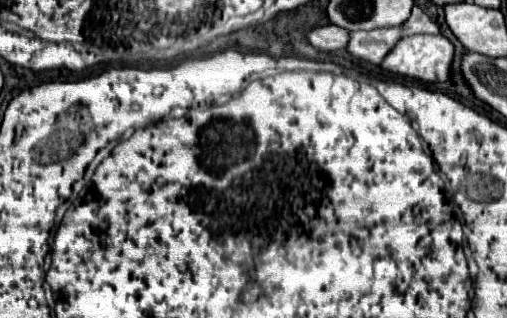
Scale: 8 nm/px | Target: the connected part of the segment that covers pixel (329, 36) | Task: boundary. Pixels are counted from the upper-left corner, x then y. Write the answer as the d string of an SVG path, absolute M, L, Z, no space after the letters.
M324 26L324 28L316 28L316 30L310 30L306 34L308 42L318 48L318 50L326 50L326 52L332 52L332 50L340 50L340 48L346 48L346 42L348 42L348 30L342 30L338 26Z

